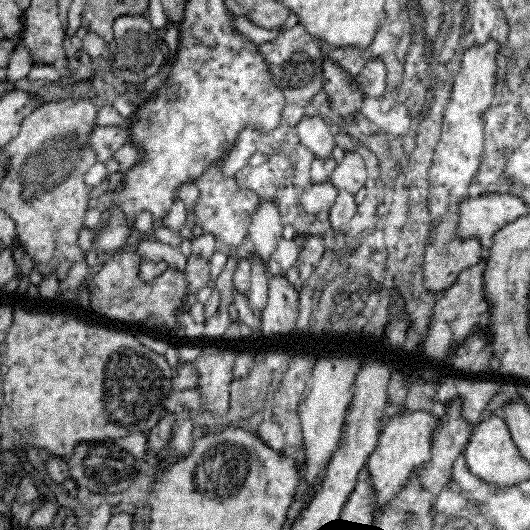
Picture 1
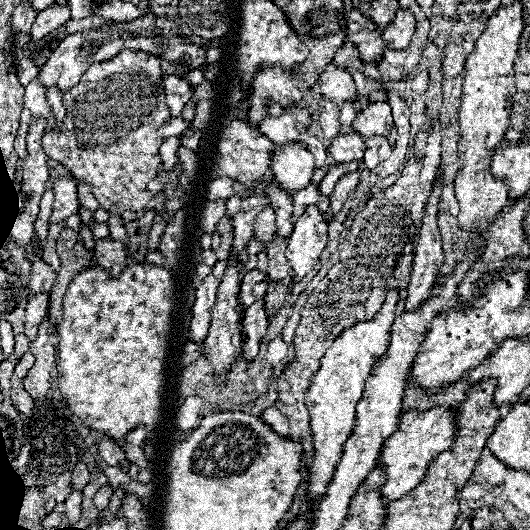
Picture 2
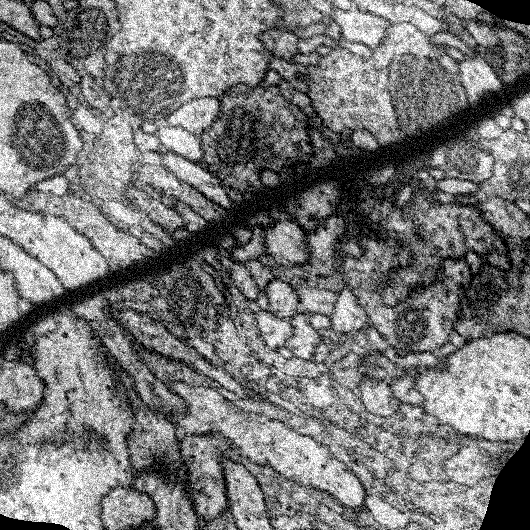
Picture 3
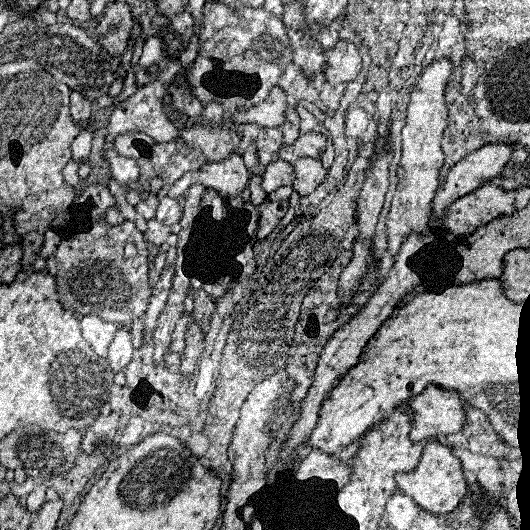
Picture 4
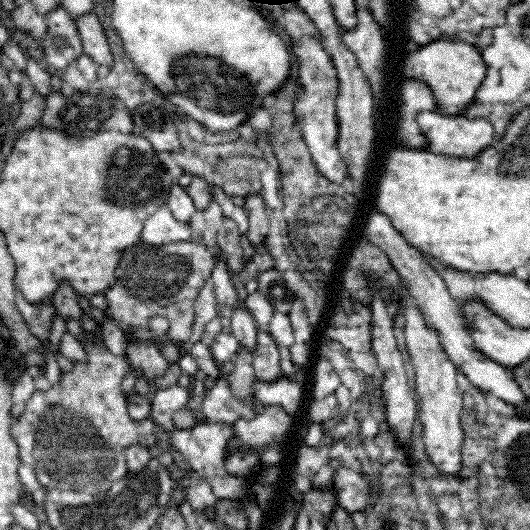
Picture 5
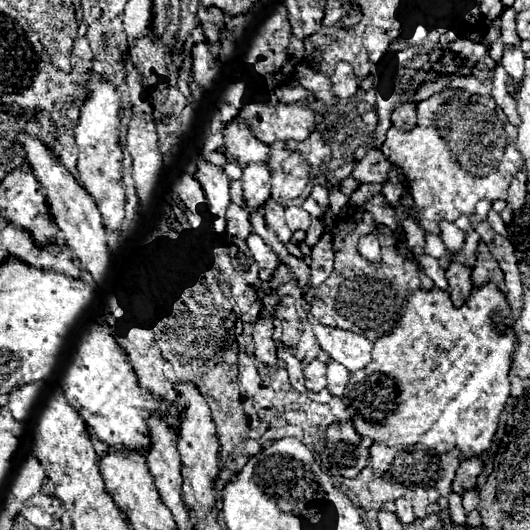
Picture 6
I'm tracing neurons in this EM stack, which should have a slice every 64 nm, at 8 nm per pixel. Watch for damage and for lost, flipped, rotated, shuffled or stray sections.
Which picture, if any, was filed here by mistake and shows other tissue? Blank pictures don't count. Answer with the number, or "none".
none

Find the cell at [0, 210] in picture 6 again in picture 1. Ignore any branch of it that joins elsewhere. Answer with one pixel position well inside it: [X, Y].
[481, 217]

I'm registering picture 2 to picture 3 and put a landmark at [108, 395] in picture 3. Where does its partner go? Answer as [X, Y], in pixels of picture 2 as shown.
[496, 280]

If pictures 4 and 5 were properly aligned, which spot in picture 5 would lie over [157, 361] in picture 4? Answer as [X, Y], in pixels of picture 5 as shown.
[221, 202]

